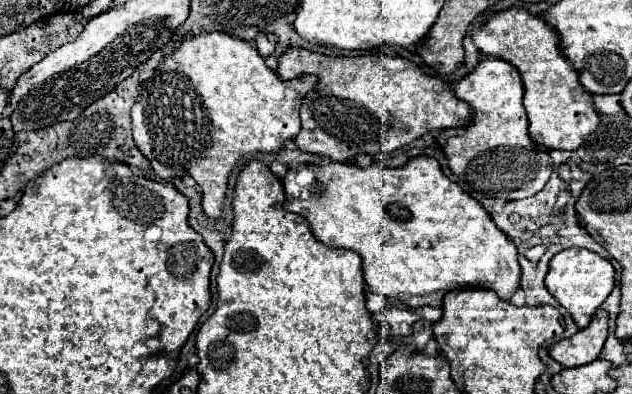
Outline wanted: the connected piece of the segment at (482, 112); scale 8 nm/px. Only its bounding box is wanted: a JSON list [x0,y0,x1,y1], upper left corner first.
[439,57,553,201]

